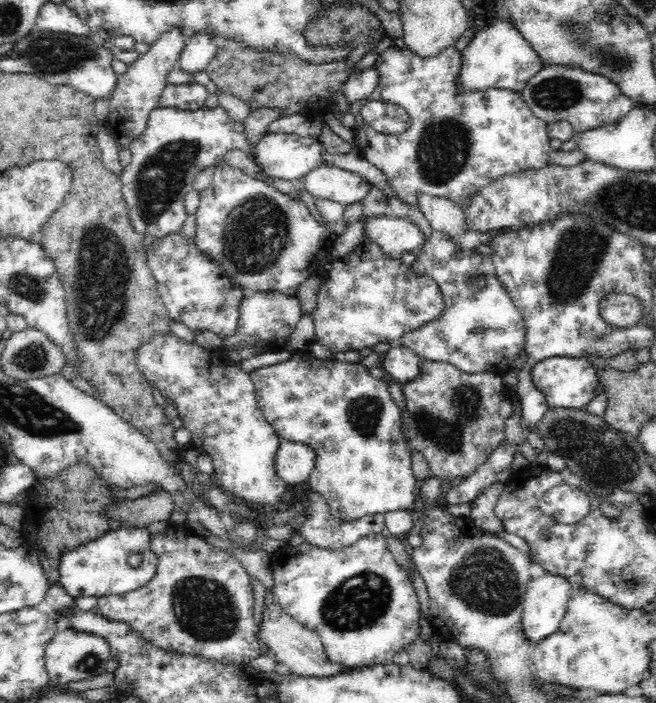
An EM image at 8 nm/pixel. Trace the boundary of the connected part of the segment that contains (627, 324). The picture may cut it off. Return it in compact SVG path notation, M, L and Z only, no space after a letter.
M613 292L603 296L599 311L600 316L612 327L632 328L639 324L639 300L630 293Z

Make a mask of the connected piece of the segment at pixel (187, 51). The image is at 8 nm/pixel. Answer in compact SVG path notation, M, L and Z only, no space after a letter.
M212 31L194 33L190 42L183 46L179 56L180 69L189 74L204 70L214 58L218 46L214 43L215 34Z

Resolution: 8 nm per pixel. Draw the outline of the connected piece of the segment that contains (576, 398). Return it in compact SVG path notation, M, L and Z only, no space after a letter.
M553 356L542 360L533 367L533 381L546 396L548 408L584 409L596 397L596 389L601 386L600 370L594 368L586 357Z

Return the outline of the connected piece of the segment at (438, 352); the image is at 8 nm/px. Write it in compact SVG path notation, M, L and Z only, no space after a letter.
M432 231L410 267L417 273L434 277L445 296L445 311L438 320L418 330L407 332L396 340L420 358L448 363L462 372L491 372L502 375L525 350L526 325L508 289L500 282L493 258L460 250L449 233Z

